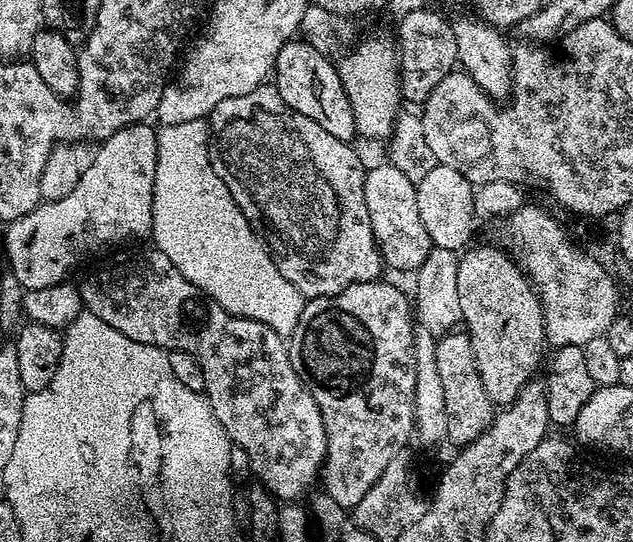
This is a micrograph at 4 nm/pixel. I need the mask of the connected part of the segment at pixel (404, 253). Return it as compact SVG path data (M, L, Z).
M391 162L383 163L377 168L369 167L364 174L364 197L370 214L374 248L387 267L389 264L400 272L412 274L426 262L434 245L418 212L416 185Z

